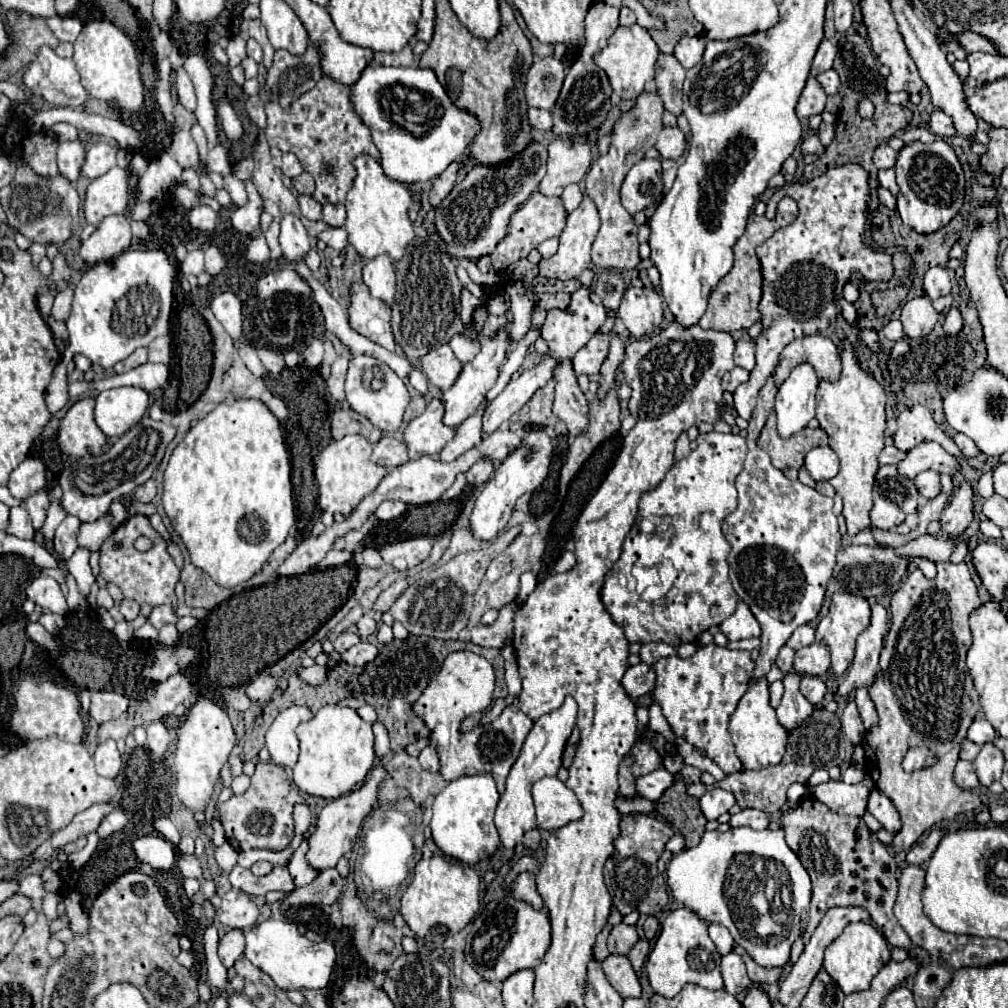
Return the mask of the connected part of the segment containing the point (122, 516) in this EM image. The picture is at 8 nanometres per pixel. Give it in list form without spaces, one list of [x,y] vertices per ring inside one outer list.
[[[113,502],[113,504],[111,504],[111,514],[113,514],[113,524],[119,526],[119,524],[123,524],[123,522],[127,520],[129,510],[127,510],[121,502]]]

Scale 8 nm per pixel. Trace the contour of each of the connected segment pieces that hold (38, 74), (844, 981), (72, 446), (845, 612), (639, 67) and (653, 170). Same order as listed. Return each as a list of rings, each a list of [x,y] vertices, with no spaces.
[[[43,46],[37,60],[23,74],[23,84],[35,98],[43,98],[53,106],[77,108],[87,102],[87,92],[79,82],[73,60],[59,58],[51,48]]]
[[[853,922],[847,924],[845,930],[825,948],[823,968],[845,994],[853,994],[859,990],[867,990],[873,976],[889,962],[889,958],[891,956],[885,938],[869,922]]]
[[[81,398],[79,402],[75,402],[67,414],[63,416],[61,420],[61,426],[59,426],[59,436],[57,436],[57,442],[59,442],[59,448],[69,454],[69,456],[85,456],[87,452],[89,454],[101,454],[103,446],[107,444],[107,436],[101,432],[101,428],[95,424],[93,420],[93,408],[95,408],[95,400],[93,398]]]
[[[835,592],[831,596],[829,614],[823,616],[817,626],[817,642],[823,642],[825,646],[829,646],[833,674],[841,676],[849,668],[853,654],[855,654],[855,640],[869,626],[869,616],[871,616],[871,610],[869,610],[869,604],[865,598],[853,596],[849,592]]]
[[[633,24],[629,28],[623,28],[619,26],[613,36],[609,38],[609,44],[607,48],[603,48],[601,52],[597,52],[593,56],[595,64],[599,68],[603,68],[609,76],[609,82],[615,90],[615,94],[619,98],[625,98],[625,100],[631,100],[631,98],[637,98],[643,88],[647,84],[651,84],[657,76],[657,56],[659,56],[659,48],[655,44],[655,40],[649,36],[649,32],[645,28],[641,28],[639,24]]]
[[[643,158],[627,174],[621,186],[621,204],[629,214],[637,214],[649,208],[663,190],[663,180],[659,180],[659,160]]]

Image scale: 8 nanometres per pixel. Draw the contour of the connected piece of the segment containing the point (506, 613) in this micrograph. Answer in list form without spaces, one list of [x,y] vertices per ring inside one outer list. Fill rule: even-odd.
[[[507,604],[499,610],[495,624],[475,626],[471,630],[471,642],[485,648],[501,648],[509,638],[513,638],[513,614],[517,608],[517,604]]]

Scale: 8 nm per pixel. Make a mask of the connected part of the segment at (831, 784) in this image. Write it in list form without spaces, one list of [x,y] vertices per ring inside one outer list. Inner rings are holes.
[[[867,774],[867,778],[859,784],[845,784],[843,780],[829,780],[811,788],[813,796],[827,804],[837,814],[849,816],[863,816],[867,808],[867,798],[874,788],[874,782]]]

